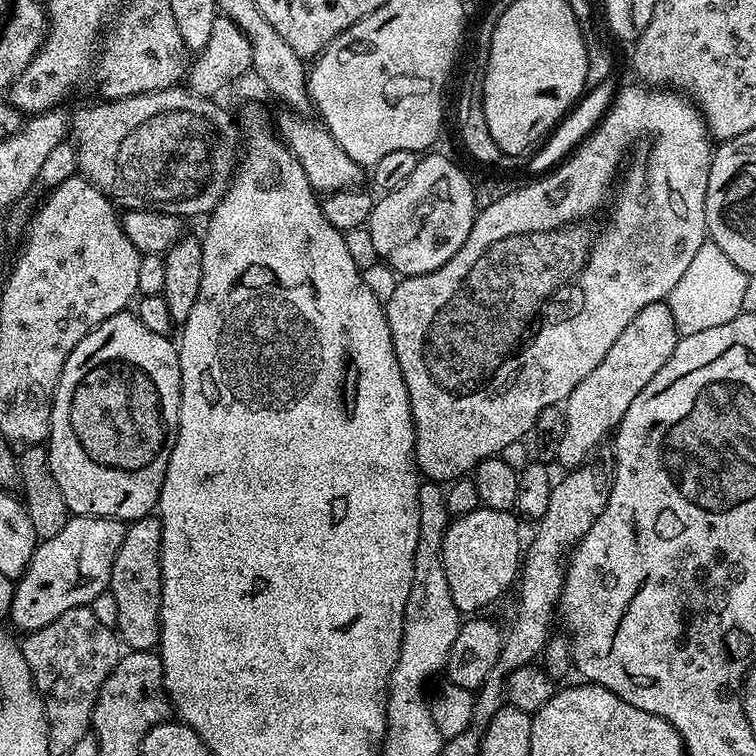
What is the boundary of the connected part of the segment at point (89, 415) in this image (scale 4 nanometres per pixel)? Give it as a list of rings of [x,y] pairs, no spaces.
[[[131,311],[106,318],[66,358],[56,396],[46,447],[50,470],[62,489],[72,516],[101,516],[131,522],[153,515],[160,503],[166,466],[180,429],[180,357],[169,337],[154,334]]]

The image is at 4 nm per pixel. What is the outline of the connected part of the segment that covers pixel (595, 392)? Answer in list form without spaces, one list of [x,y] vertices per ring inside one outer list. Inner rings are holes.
[[[667,302],[651,304],[646,306],[646,310],[638,313],[634,322],[630,322],[630,326],[626,326],[626,330],[622,330],[622,334],[618,334],[618,342],[614,342],[614,346],[610,346],[606,358],[602,358],[602,362],[598,362],[598,366],[594,366],[594,370],[590,370],[590,374],[586,374],[586,378],[582,378],[582,382],[578,382],[578,386],[574,386],[574,390],[564,401],[562,405],[564,429],[562,438],[558,442],[558,454],[555,459],[557,465],[561,464],[564,470],[575,470],[584,467],[593,459],[592,451],[607,436],[609,439],[615,433],[626,410],[630,410],[630,402],[634,402],[634,398],[638,398],[638,394],[642,394],[646,382],[650,382],[650,378],[654,378],[654,374],[658,374],[658,370],[662,370],[662,366],[666,366],[670,354],[674,354],[677,339],[674,314],[670,312]]]

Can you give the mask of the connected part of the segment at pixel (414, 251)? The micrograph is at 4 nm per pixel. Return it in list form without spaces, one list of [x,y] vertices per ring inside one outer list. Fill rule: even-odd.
[[[424,154],[420,156],[418,166],[414,166],[414,174],[410,174],[410,178],[406,178],[406,182],[402,182],[402,186],[398,186],[398,190],[393,192],[383,193],[373,203],[372,212],[369,215],[366,223],[366,231],[368,230],[368,236],[372,239],[372,248],[393,268],[394,271],[400,272],[401,277],[405,276],[417,276],[418,274],[426,274],[427,272],[433,272],[438,270],[438,266],[442,266],[446,262],[450,262],[450,258],[454,258],[454,254],[462,246],[462,242],[466,242],[466,238],[470,234],[472,224],[476,220],[477,207],[476,207],[476,194],[474,191],[473,181],[468,181],[468,176],[451,160],[448,156],[428,156],[432,154]]]

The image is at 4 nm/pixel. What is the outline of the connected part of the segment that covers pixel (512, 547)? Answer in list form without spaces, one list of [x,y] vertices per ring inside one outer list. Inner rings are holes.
[[[478,507],[470,514],[451,521],[442,538],[442,562],[446,583],[461,614],[476,614],[479,608],[498,599],[508,587],[517,583],[522,567],[520,524],[512,512]]]

